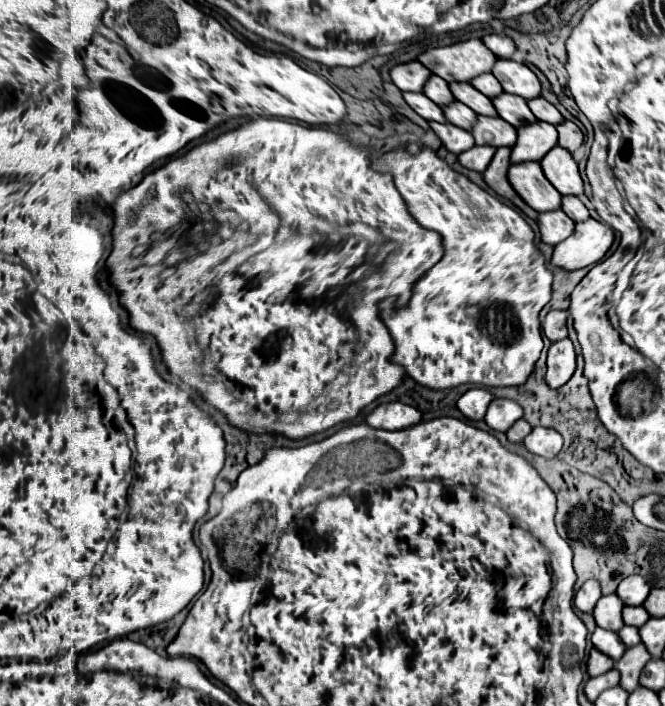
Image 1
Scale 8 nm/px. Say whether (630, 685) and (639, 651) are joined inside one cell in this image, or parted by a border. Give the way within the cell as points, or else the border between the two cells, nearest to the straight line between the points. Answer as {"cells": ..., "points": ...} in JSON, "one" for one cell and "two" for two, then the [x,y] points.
{"cells":"one","points":[[632,682]]}

